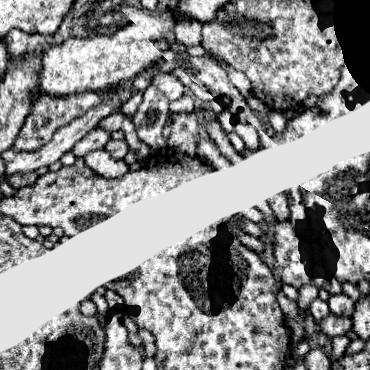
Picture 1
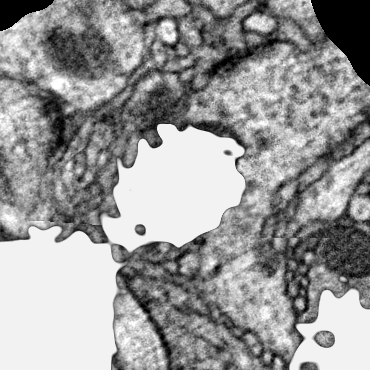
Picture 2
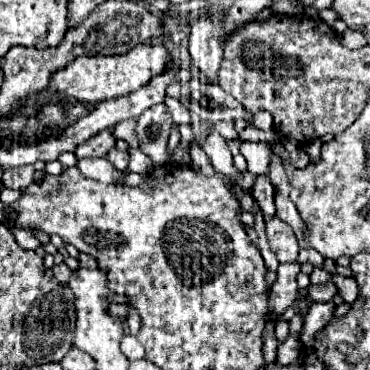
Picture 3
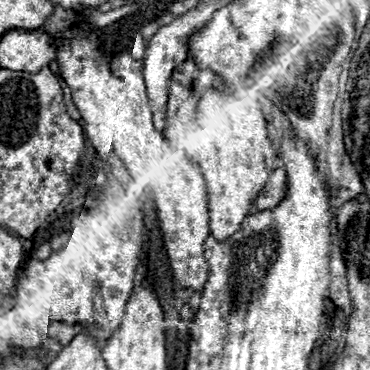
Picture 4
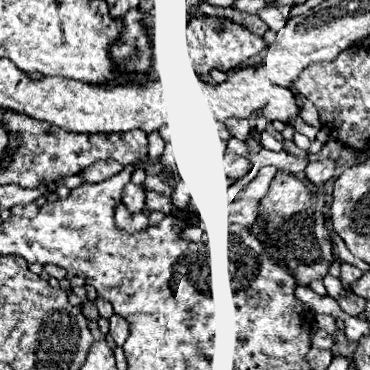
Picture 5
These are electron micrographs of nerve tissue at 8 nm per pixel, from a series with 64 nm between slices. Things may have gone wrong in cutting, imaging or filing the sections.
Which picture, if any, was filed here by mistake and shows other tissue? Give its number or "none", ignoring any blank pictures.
4

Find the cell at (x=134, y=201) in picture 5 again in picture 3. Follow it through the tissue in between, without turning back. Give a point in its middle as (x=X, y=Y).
(x=120, y=160)

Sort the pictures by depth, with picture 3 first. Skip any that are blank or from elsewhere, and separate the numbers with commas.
3, 1, 2, 5

